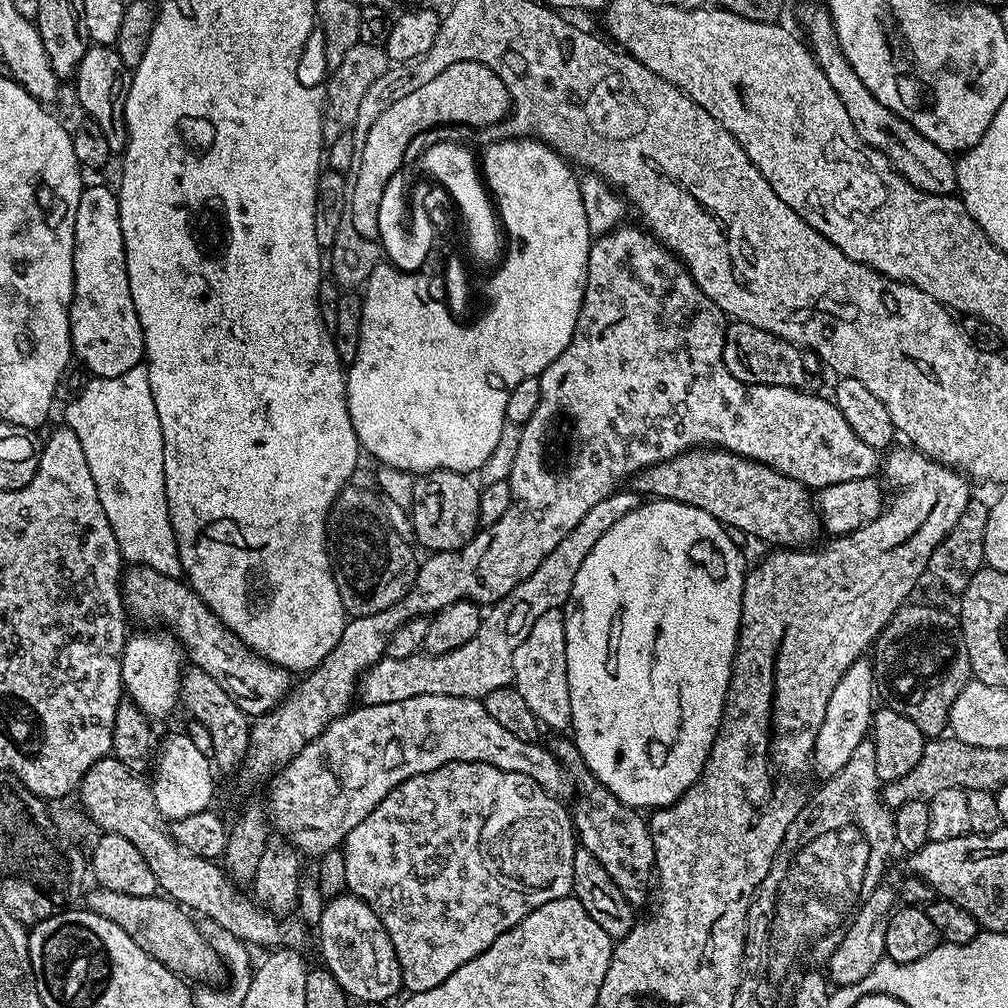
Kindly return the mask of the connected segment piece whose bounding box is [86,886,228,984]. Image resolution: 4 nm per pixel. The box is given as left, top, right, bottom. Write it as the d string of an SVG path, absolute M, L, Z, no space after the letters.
M98 886L89 894L86 906L89 911L100 917L109 918L115 925L122 927L127 936L133 938L146 954L162 962L176 975L188 980L200 980L196 982L202 984L220 984L227 979L227 968L211 941L205 936L203 929L198 924L196 926L189 911L175 900L158 894L121 894Z

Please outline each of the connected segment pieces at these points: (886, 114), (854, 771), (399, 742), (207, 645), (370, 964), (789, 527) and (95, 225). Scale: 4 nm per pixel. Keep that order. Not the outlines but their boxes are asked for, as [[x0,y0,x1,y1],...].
[[800,3,956,196],[768,738,897,876],[268,695,574,858],[122,564,294,718],[318,894,405,1004],[630,448,822,550],[68,183,145,377]]

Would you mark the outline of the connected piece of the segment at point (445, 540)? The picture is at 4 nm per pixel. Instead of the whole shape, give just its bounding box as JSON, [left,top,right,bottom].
[410,470,481,553]

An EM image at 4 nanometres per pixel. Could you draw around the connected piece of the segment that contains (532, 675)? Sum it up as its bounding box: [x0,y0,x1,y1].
[512,609,571,729]

